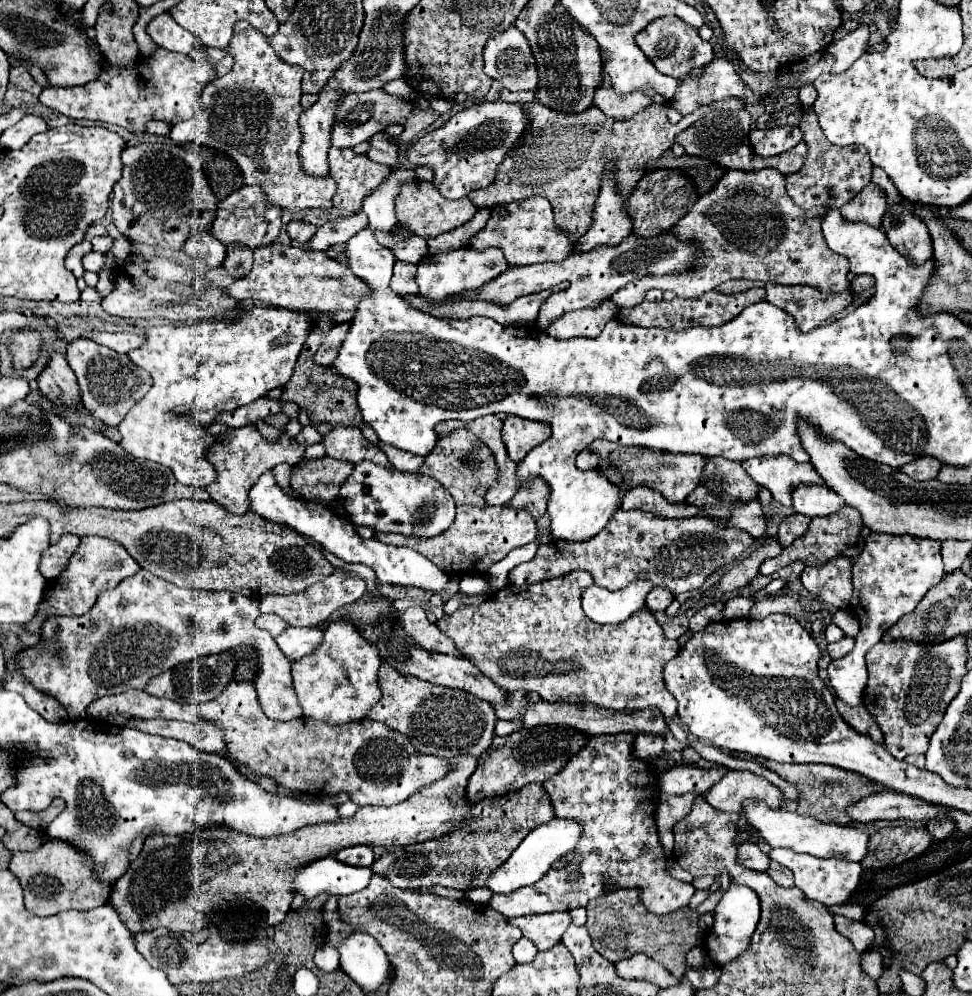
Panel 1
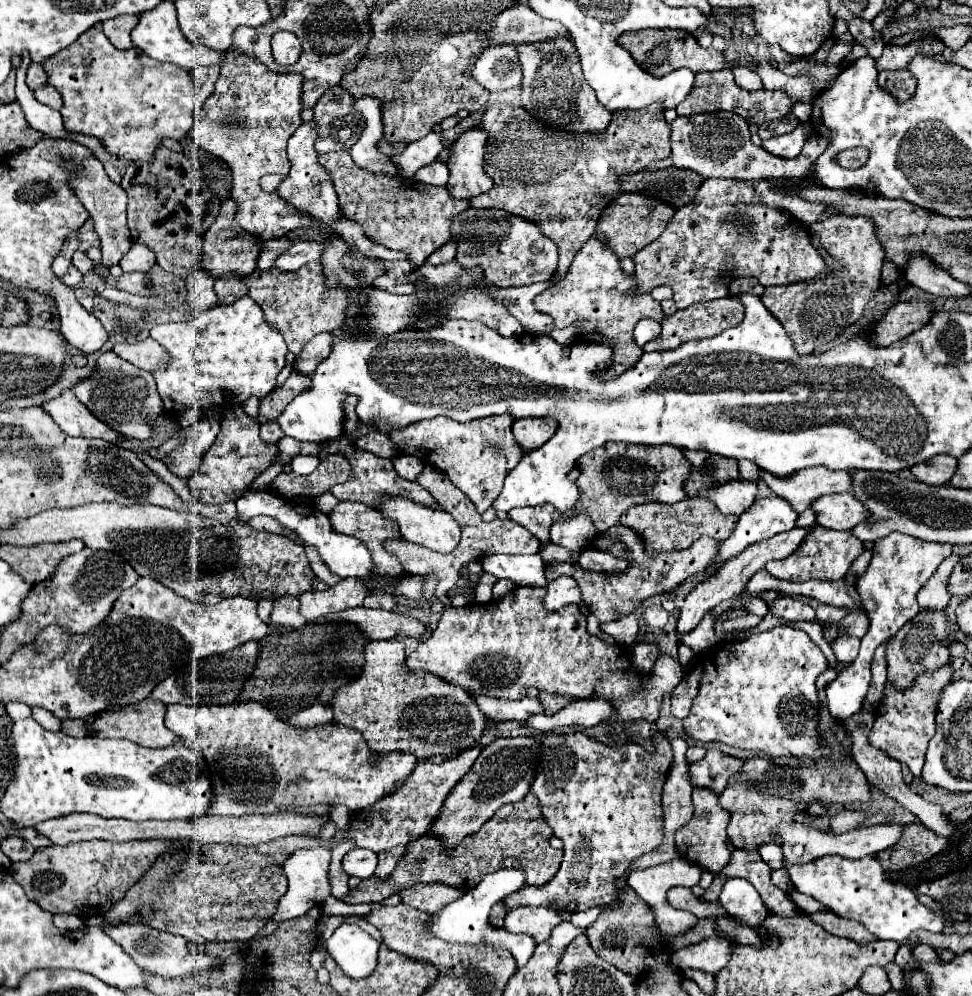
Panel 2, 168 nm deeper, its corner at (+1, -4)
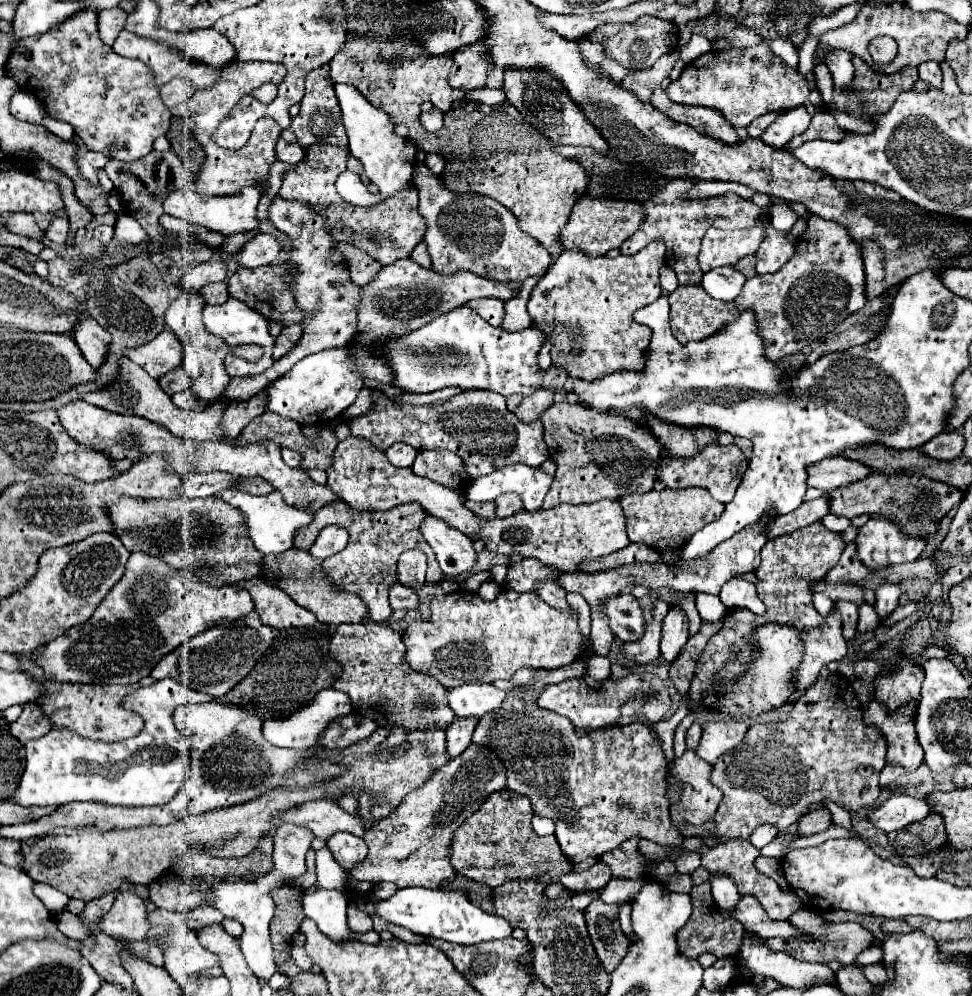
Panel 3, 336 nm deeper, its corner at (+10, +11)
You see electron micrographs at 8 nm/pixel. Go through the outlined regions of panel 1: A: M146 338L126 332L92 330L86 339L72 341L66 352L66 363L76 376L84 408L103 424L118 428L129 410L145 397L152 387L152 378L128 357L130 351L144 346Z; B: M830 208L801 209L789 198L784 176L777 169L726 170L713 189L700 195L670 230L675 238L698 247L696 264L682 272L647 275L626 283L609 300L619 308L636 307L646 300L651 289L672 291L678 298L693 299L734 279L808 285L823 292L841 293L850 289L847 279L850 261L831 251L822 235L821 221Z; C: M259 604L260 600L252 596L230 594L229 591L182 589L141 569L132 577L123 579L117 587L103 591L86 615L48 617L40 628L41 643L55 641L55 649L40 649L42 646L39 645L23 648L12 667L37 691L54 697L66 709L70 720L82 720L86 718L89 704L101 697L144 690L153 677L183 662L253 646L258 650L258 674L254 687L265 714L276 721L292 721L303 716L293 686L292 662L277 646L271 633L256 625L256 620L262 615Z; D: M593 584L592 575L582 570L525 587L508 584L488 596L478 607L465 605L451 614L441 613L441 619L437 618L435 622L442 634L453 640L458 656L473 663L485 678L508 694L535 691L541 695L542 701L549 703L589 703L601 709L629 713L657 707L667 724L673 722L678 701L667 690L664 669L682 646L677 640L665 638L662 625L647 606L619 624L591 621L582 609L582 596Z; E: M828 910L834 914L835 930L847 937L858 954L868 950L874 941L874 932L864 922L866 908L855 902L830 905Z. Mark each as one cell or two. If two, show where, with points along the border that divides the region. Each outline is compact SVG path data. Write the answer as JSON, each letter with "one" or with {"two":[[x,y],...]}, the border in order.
{"A":{"two":[[88,338],[90,337],[117,352],[127,354]]},"B":"one","C":"one","D":"one","E":{"two":[[834,915],[841,914],[848,918],[863,920]]}}

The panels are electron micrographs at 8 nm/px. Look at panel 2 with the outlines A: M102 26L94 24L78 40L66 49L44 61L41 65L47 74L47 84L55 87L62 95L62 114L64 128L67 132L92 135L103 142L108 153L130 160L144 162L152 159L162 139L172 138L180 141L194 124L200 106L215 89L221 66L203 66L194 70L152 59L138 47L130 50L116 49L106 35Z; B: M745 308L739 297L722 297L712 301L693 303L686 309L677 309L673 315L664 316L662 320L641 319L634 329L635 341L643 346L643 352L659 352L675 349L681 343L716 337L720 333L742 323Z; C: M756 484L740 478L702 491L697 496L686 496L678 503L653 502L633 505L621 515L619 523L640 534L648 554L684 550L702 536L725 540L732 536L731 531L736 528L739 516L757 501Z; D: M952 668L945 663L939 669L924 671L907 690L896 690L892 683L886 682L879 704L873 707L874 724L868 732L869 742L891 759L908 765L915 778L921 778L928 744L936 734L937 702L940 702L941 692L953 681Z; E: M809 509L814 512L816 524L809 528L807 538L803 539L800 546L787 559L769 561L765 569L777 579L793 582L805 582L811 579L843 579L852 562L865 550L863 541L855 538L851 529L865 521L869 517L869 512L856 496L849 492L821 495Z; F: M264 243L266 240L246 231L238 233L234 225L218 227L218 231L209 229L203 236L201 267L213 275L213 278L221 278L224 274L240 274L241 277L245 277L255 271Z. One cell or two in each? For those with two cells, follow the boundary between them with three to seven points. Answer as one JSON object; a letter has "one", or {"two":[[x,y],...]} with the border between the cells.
{"A":{"two":[[191,70],[197,96],[196,104],[199,107]]},"B":{"two":[[659,320],[659,333],[643,346]]},"C":{"two":[[698,495],[708,498],[724,514],[736,514],[738,516]]},"D":"one","E":{"two":[[816,524],[832,529],[850,530]]},"F":"one"}

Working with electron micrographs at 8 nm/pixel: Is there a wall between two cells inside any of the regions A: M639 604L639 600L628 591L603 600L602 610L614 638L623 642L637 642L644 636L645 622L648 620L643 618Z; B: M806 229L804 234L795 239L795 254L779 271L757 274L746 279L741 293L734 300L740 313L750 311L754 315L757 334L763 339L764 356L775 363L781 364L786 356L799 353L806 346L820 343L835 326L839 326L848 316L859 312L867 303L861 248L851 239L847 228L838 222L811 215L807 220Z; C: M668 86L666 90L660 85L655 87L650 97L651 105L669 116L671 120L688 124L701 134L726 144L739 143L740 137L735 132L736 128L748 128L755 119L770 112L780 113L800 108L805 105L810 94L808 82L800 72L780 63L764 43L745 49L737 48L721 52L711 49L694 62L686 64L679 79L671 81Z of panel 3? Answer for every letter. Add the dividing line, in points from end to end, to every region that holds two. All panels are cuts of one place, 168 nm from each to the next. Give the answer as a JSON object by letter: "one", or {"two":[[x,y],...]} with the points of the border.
{"A":"one","B":"one","C":{"two":[[665,90],[666,95],[676,103],[714,108],[734,129]]}}

